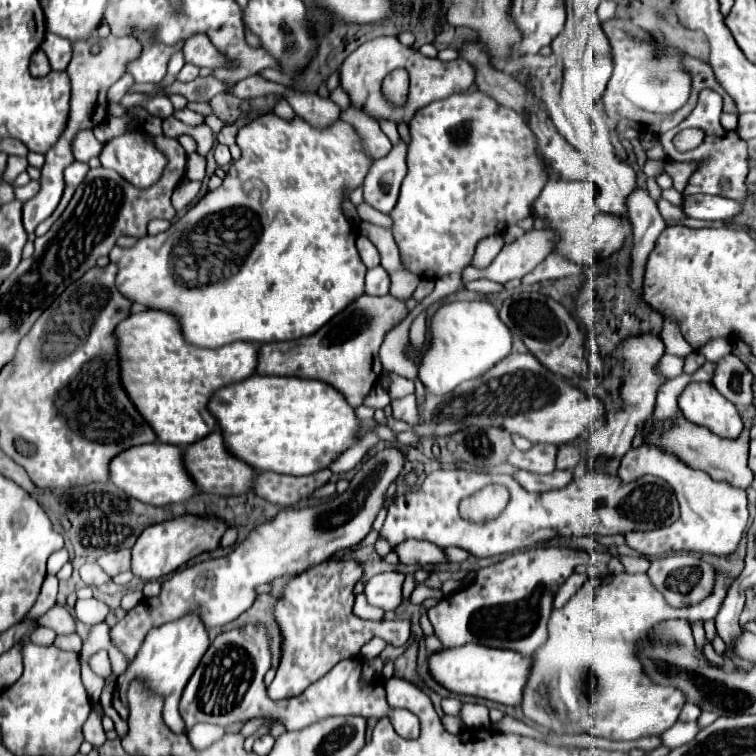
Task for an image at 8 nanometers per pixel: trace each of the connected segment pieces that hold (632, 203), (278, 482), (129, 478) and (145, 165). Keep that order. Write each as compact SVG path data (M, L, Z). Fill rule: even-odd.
M636 188L628 196L626 206L628 206L628 218L634 228L630 288L636 292L642 292L642 276L644 276L646 258L652 252L660 232L666 228L666 222L646 188Z
M328 468L318 470L308 476L286 476L276 472L258 472L254 476L254 492L272 504L294 506L300 498L312 494L316 488L330 480L332 472Z
M164 442L140 444L116 454L116 458L110 462L110 482L128 496L154 506L184 502L196 494L196 486L182 464L182 450Z
M136 130L116 136L106 142L100 152L104 168L116 170L138 188L152 186L162 176L166 166L164 154L160 154L144 134L144 130Z

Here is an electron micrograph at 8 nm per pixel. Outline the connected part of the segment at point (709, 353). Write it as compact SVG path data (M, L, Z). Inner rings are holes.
M712 340L706 346L702 346L700 352L706 356L706 360L716 362L716 360L720 360L732 352L732 344L728 340Z

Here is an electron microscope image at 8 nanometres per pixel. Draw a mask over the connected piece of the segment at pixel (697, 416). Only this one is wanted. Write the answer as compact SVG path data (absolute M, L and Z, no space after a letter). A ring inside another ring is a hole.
M690 382L678 396L678 406L686 420L708 428L720 438L738 438L744 428L736 406L710 382Z

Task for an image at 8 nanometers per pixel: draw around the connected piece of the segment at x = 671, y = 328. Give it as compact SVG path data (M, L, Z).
M664 318L662 322L662 340L666 344L666 352L670 354L686 358L690 352L694 352L692 346L688 346L688 342L682 338L680 328L676 326L676 322L672 322L672 318Z

